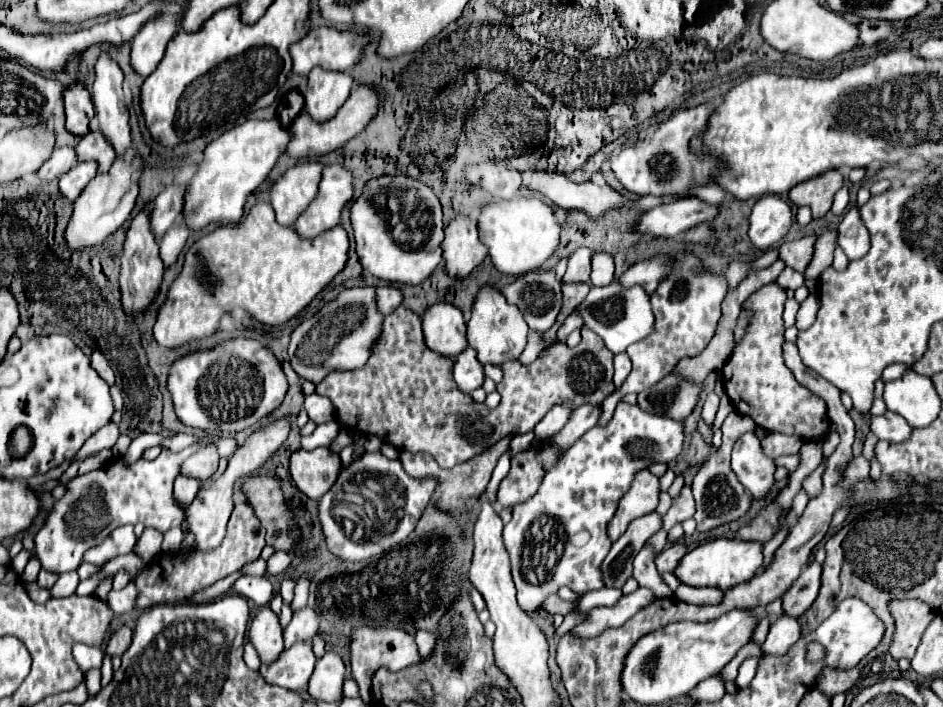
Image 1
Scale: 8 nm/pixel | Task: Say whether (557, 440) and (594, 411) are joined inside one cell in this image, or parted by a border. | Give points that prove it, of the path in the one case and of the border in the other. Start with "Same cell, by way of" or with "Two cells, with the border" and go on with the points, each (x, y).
Same cell, by way of (589, 422)

